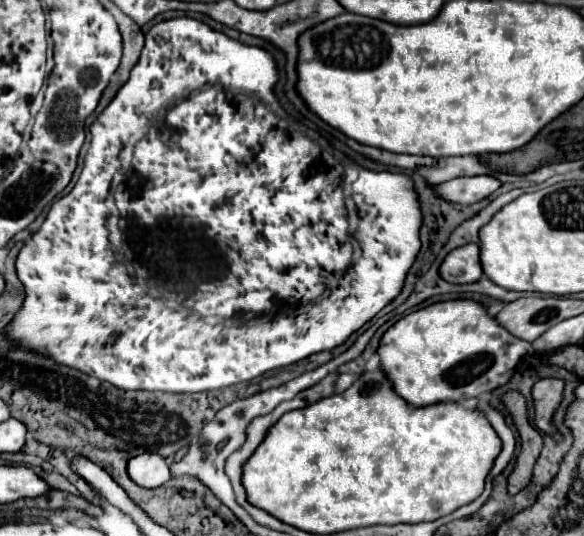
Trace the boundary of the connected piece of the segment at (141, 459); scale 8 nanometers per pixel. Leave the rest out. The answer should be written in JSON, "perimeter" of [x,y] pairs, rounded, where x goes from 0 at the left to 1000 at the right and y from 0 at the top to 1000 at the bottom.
{"perimeter":[[[247,845],[247,849],[226,853],[219,860],[219,886],[226,890],[226,897],[253,912],[274,909],[295,890],[288,860],[267,845]]]}

